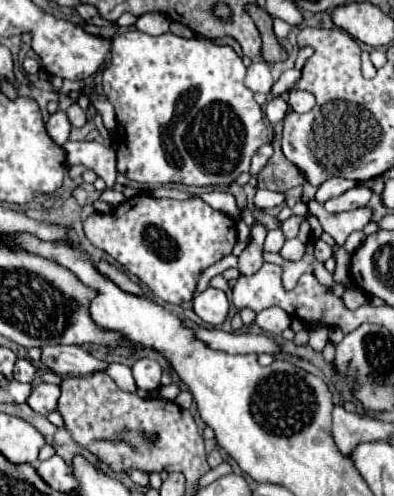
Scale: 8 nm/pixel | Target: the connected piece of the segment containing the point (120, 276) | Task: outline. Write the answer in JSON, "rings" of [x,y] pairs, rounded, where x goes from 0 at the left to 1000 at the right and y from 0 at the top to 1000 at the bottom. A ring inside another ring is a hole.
{"rings":[[[249,528],[244,532],[249,536],[249,544],[259,548],[259,552],[269,552],[289,573],[299,573],[299,577],[310,577],[310,585],[320,585],[320,589],[335,589],[335,593],[365,593],[360,585],[355,585],[355,577],[350,573],[340,573],[330,560],[325,560],[325,552],[315,552],[315,548],[305,548],[294,536],[284,536],[284,532],[274,532],[274,528]]]}

